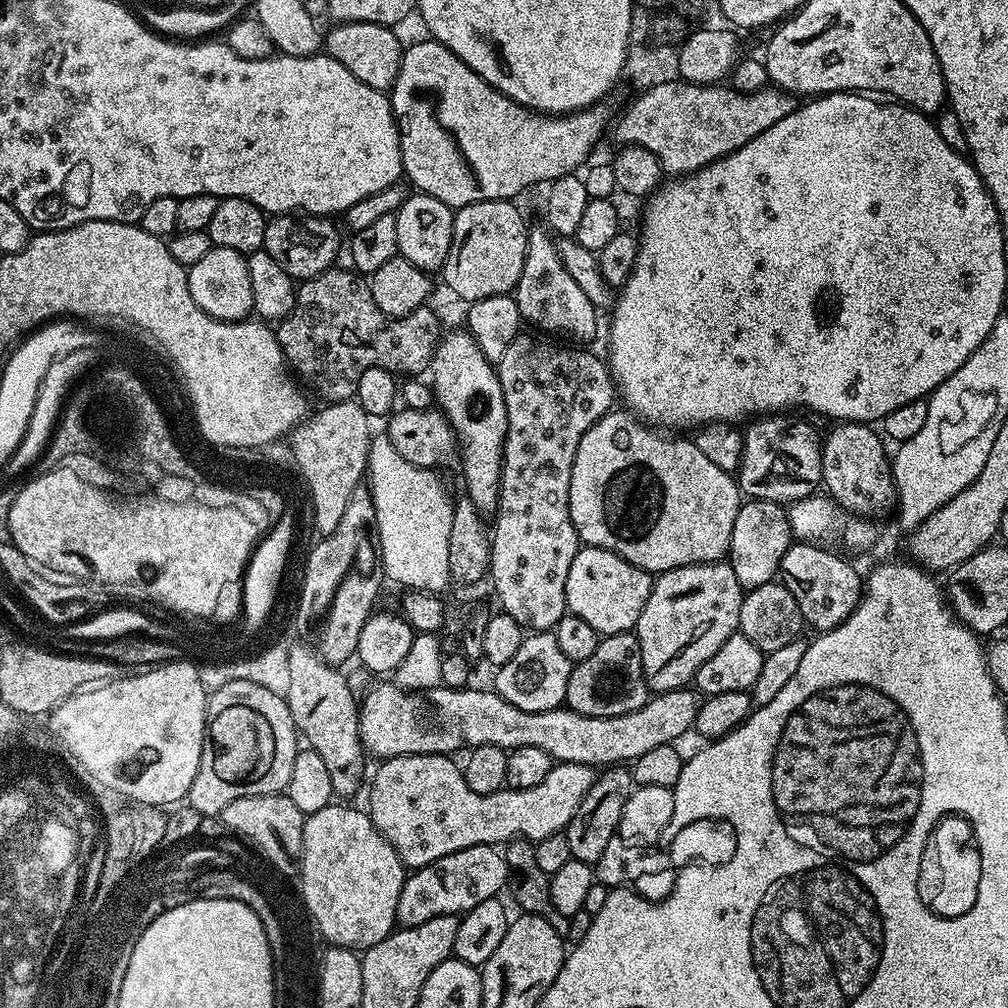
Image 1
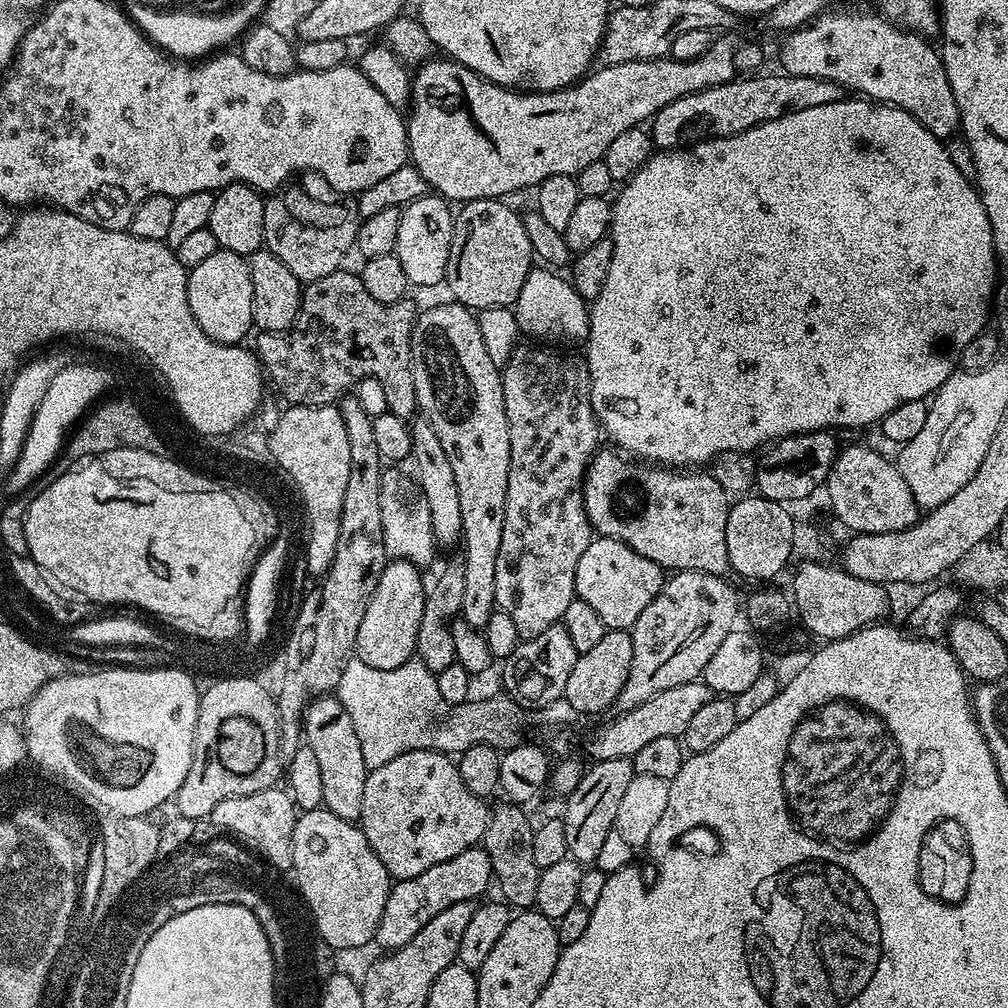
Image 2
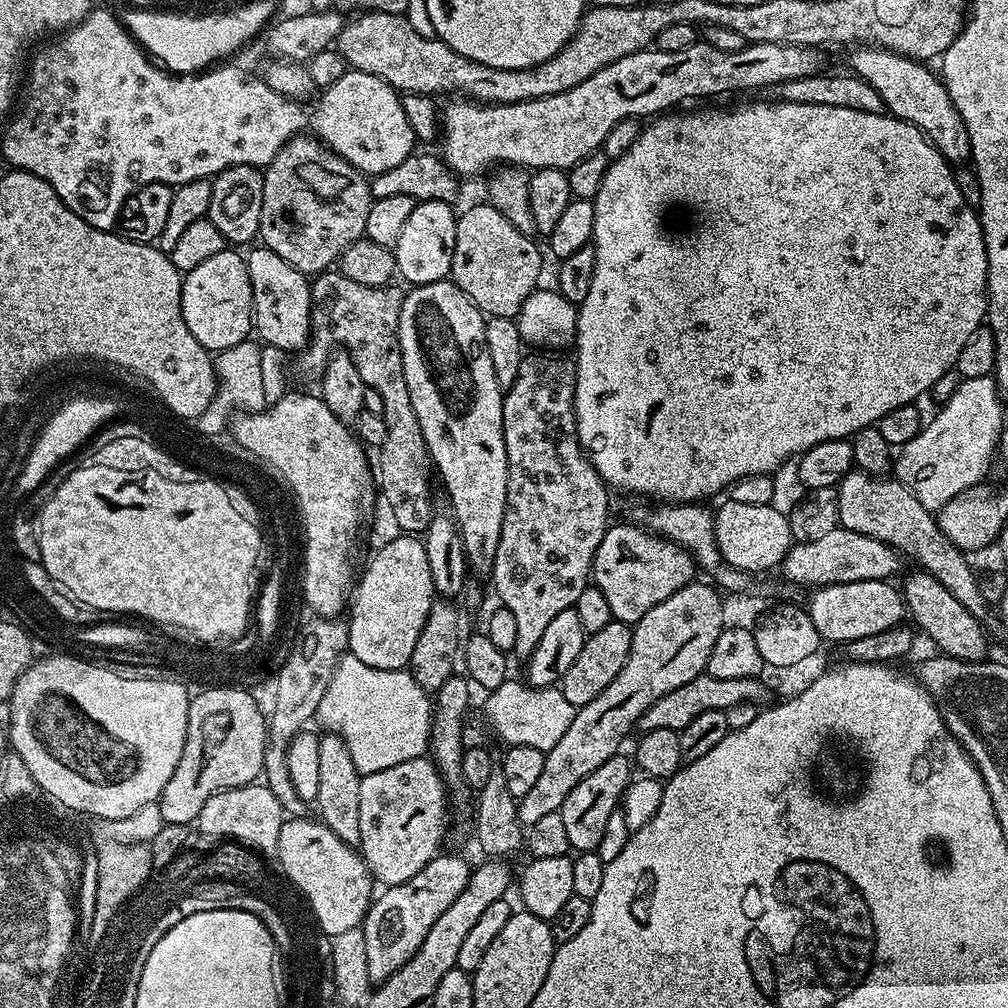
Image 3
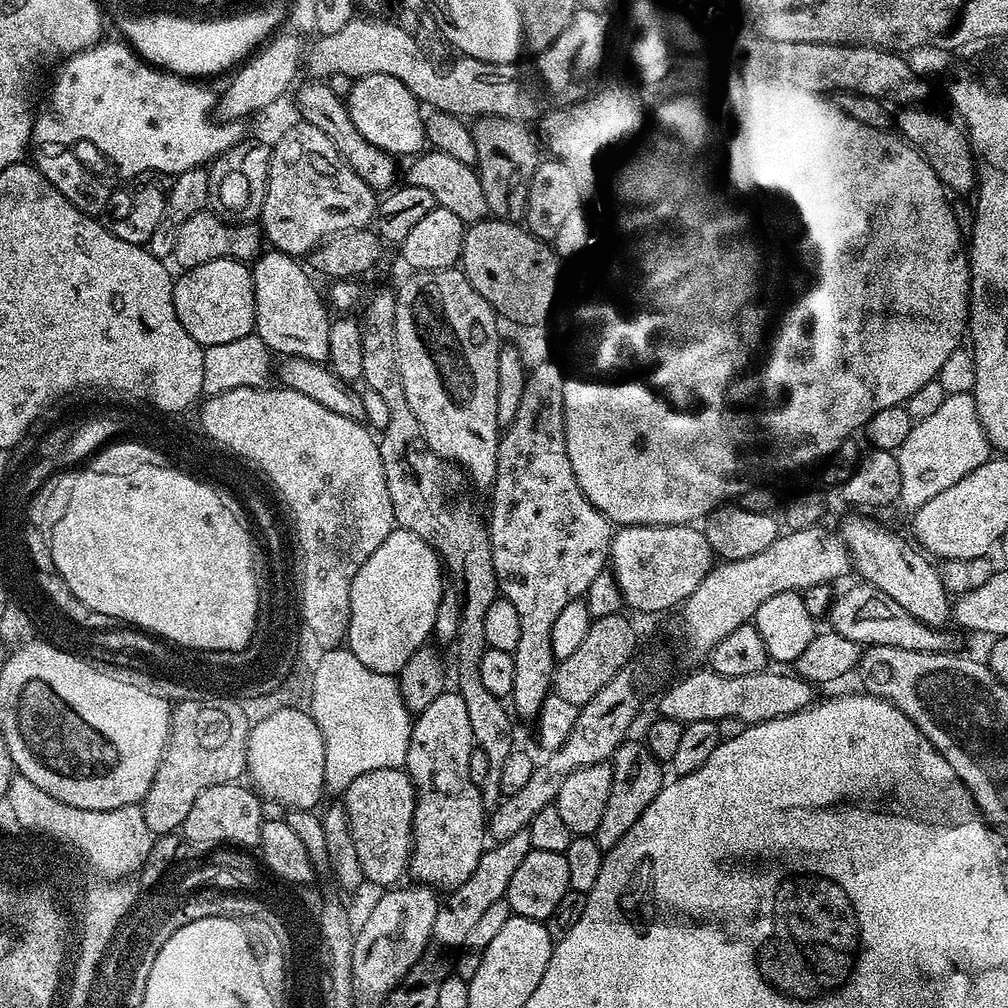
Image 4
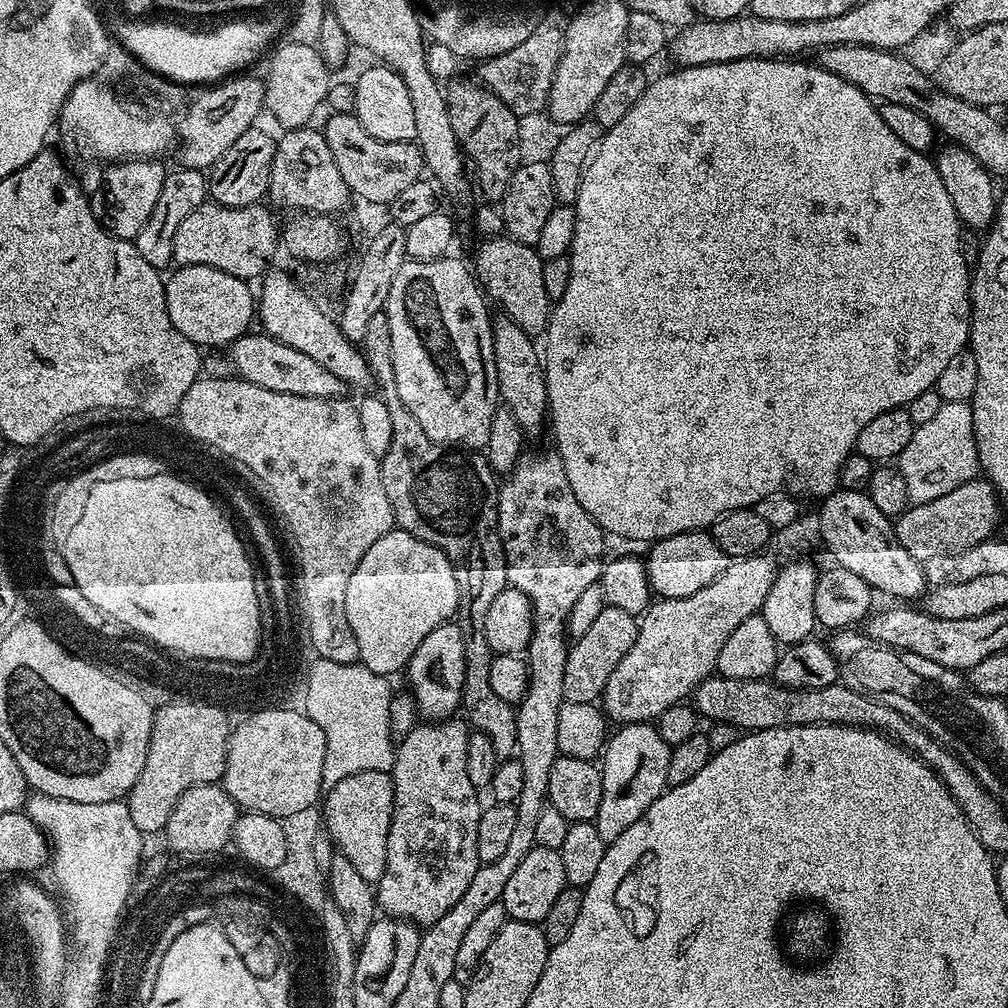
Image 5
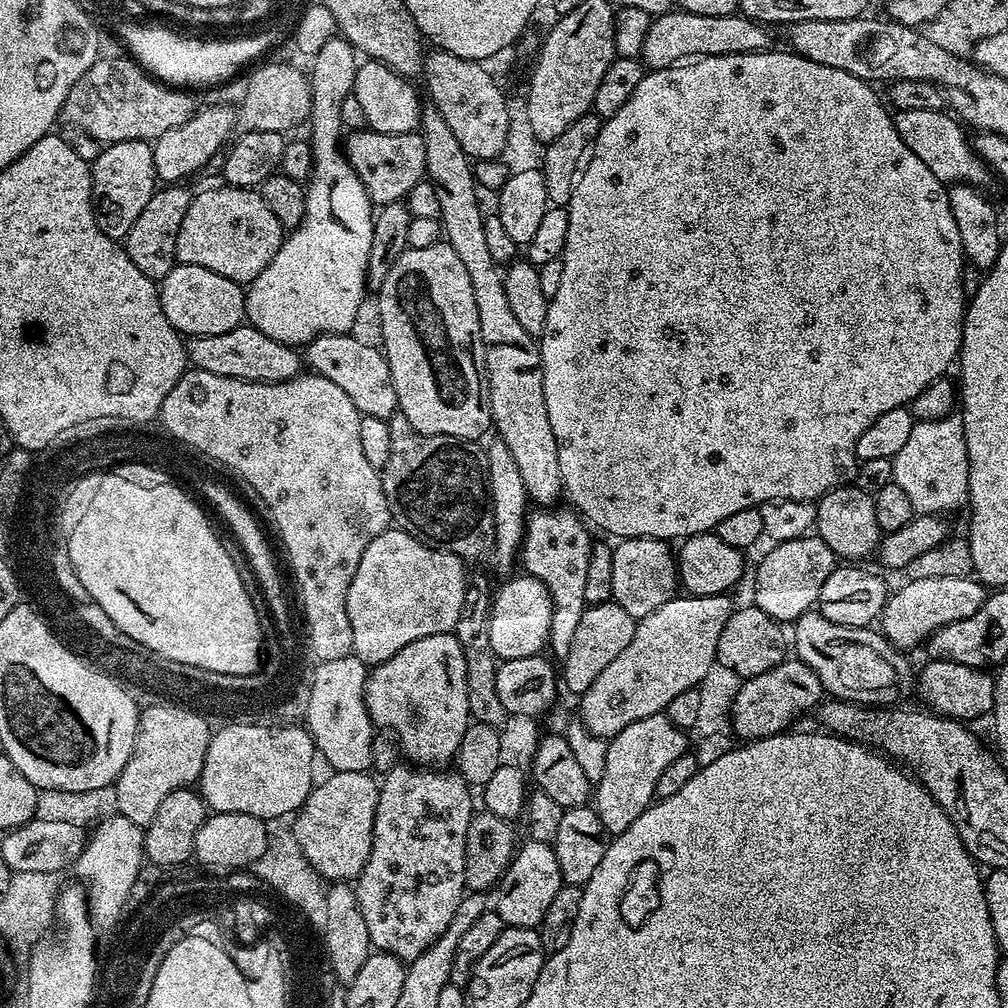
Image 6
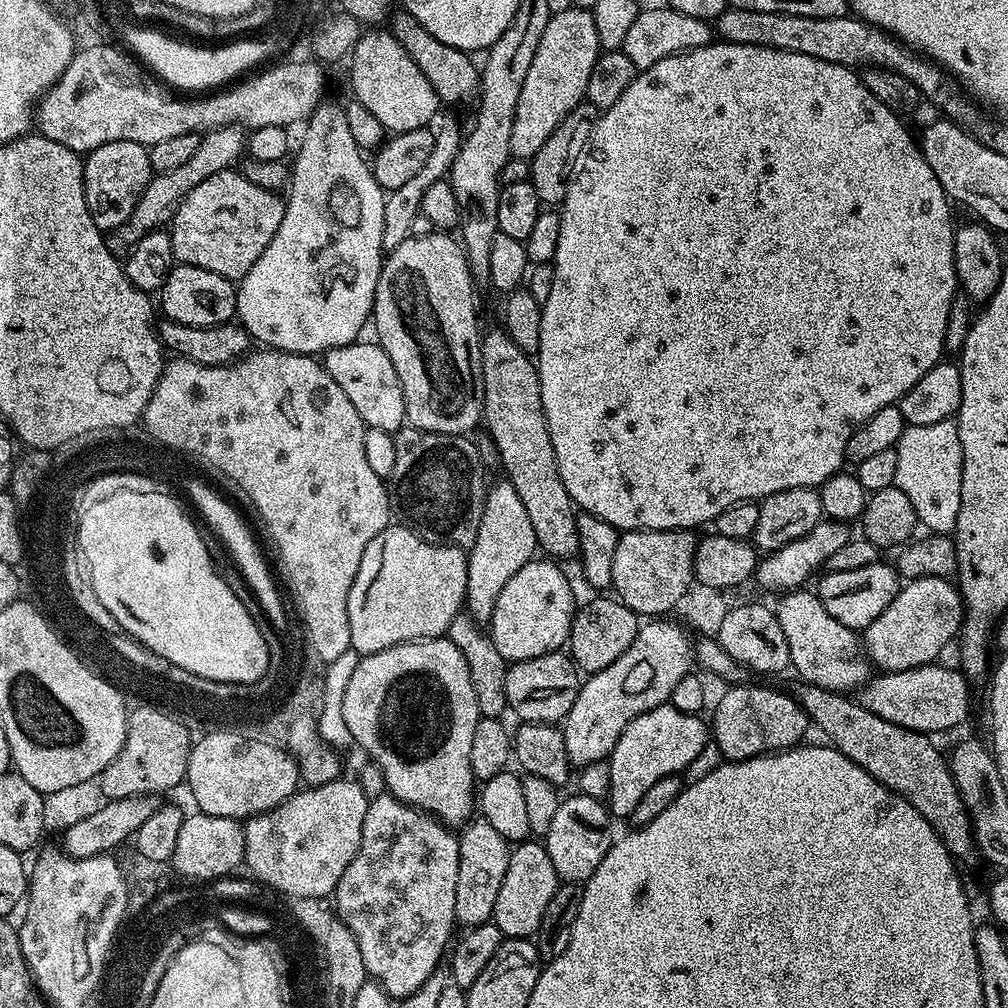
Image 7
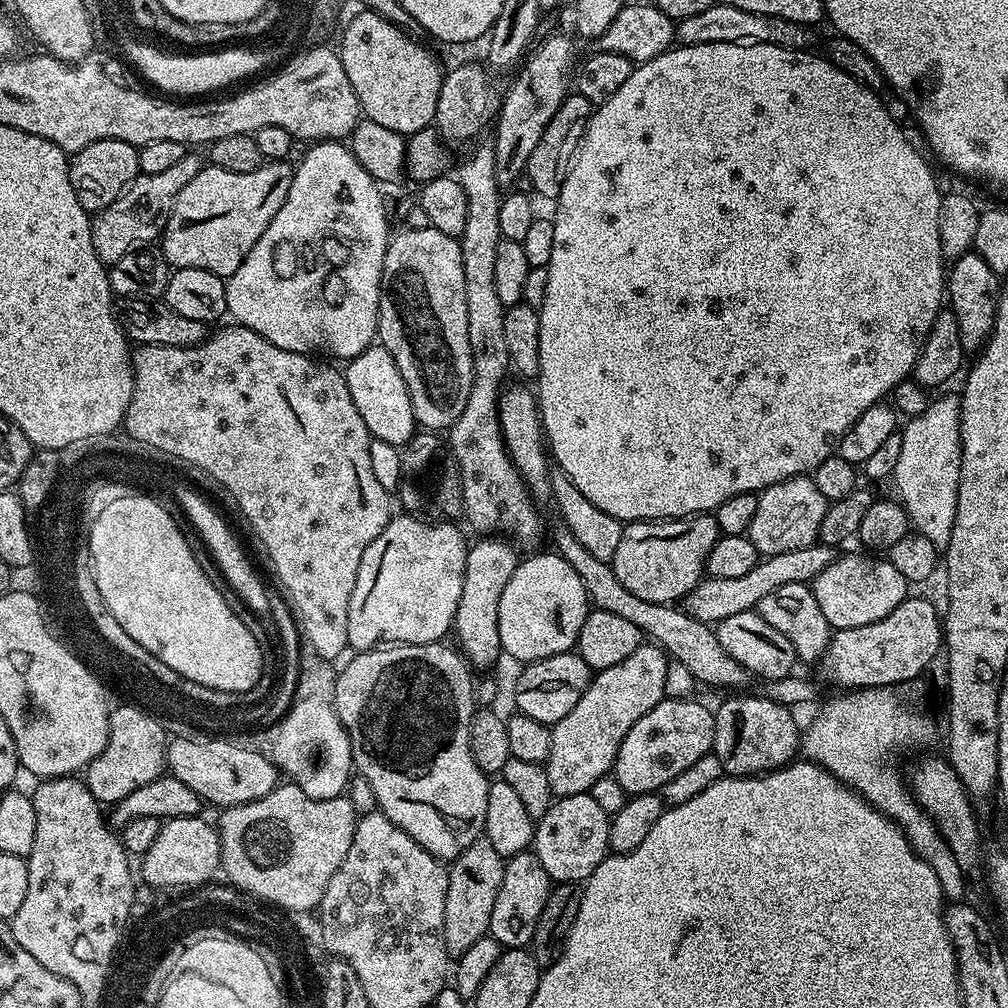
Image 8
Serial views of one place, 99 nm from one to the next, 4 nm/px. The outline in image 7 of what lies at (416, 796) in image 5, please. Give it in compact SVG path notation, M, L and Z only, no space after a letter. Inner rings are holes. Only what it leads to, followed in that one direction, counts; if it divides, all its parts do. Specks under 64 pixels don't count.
M387 794L368 801L366 819L362 821L362 842L358 846L358 854L354 854L350 866L346 866L346 870L342 870L342 878L338 878L338 886L334 893L334 901L336 900L334 912L338 919L348 927L350 934L354 934L354 938L358 940L358 950L362 954L362 966L366 966L369 977L375 983L381 984L393 1001L405 1000L407 996L414 994L414 990L418 990L418 986L422 986L422 982L426 982L426 978L430 978L430 974L434 974L434 970L441 967L442 961L449 951L450 941L453 939L452 928L457 927L454 914L454 894L458 890L459 853L460 842L457 833L441 824L435 816L422 812L419 808L412 808L409 804L403 804L398 798Z

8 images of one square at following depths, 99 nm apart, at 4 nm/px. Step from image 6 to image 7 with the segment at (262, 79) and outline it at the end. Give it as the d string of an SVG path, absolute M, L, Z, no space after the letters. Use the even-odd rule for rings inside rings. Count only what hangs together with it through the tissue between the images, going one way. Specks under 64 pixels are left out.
M228 124L224 128L216 128L213 132L203 133L200 136L198 150L194 150L194 155L184 165L178 166L178 170L166 170L153 175L146 190L142 190L128 219L107 237L108 249L117 254L127 253L128 249L138 242L138 238L142 238L148 232L163 229L171 221L172 215L186 198L186 194L194 190L194 186L206 182L206 178L211 178L213 174L229 171L235 165L232 163L236 159L239 161L245 152L246 132L239 124Z

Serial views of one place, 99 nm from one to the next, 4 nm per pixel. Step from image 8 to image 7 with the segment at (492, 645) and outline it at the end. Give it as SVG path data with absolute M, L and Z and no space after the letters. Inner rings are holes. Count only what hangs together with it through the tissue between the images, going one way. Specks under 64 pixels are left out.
M500 478L496 485L487 489L484 497L482 522L478 522L478 538L474 546L467 549L468 569L466 570L466 611L482 626L487 625L494 614L498 594L502 594L506 582L522 570L537 555L538 545L534 525L518 499L518 493L507 478Z

